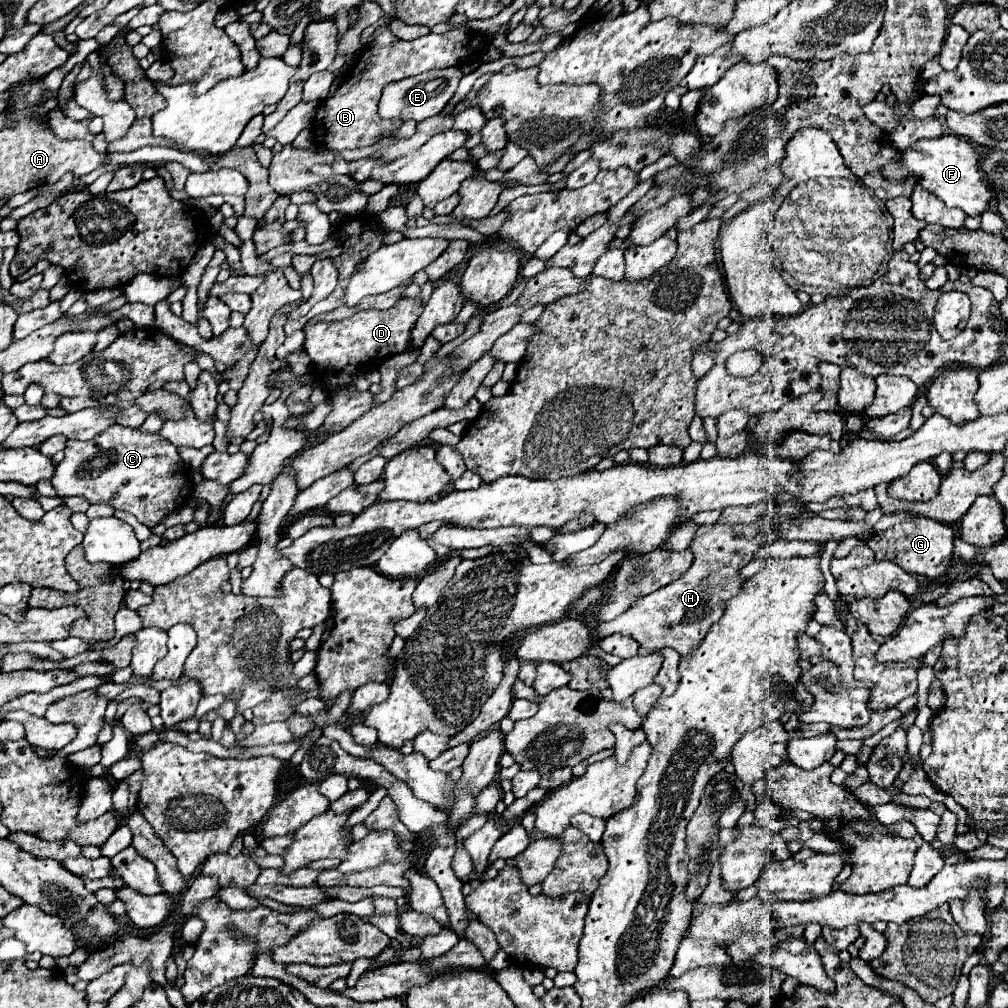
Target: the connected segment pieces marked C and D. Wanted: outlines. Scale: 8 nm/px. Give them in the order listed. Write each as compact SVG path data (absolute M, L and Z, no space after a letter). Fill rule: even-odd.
M114 425L98 439L68 441L64 459L56 465L50 483L58 497L78 495L90 503L108 503L136 515L146 527L154 527L192 497L192 483L188 483L186 475L180 475L182 467L176 445L160 439L158 433L140 433L138 429Z
M400 299L392 309L388 311L360 311L352 315L350 319L342 321L330 321L330 323L314 323L306 325L304 333L304 349L312 359L312 365L318 371L318 379L326 383L328 397L334 401L334 409L328 415L326 423L320 429L334 429L342 431L348 427L354 419L358 419L362 413L366 413L372 407L372 393L360 393L352 387L354 377L360 375L360 371L366 371L368 367L376 367L378 363L386 361L388 357L402 353L410 347L410 333L424 309L424 303L416 299ZM344 393L354 393L354 397L348 397Z

